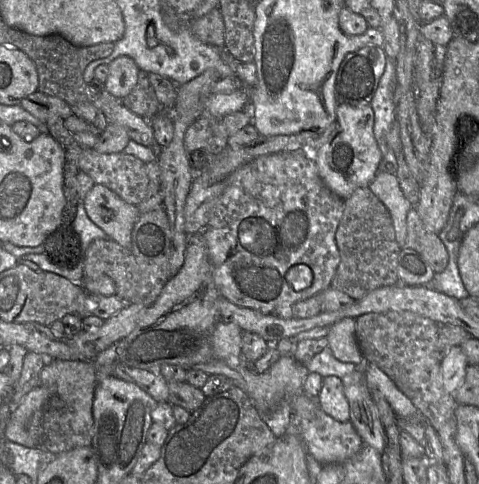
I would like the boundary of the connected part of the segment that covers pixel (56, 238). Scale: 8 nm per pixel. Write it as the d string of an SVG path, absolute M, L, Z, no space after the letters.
M82 201L77 202L74 216L71 216L67 227L61 227L55 234L48 237L42 244L44 252L38 254L27 254L22 257L27 261L35 263L42 271L54 273L68 279L74 284L82 286L85 252L89 244L95 239L109 239L105 232L95 225L87 216Z

